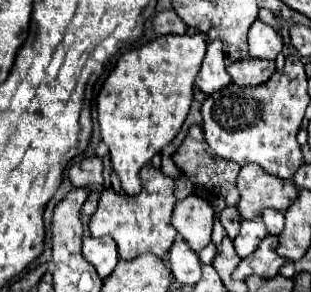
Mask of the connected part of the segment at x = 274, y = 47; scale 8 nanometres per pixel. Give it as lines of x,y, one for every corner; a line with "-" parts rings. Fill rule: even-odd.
260,19
254,21
254,25
248,31
248,47
250,57
258,59
276,59
276,55
282,51
282,35
274,31
270,25
262,23

